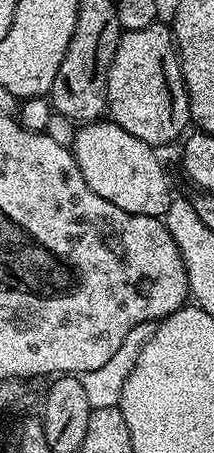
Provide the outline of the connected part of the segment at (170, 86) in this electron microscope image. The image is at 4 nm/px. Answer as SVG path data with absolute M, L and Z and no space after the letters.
M162 24L123 32L106 84L106 104L114 124L128 135L136 135L136 139L155 147L169 141L177 142L187 132L186 125L191 124L190 100L182 78L182 63L178 60L174 34L169 24Z

